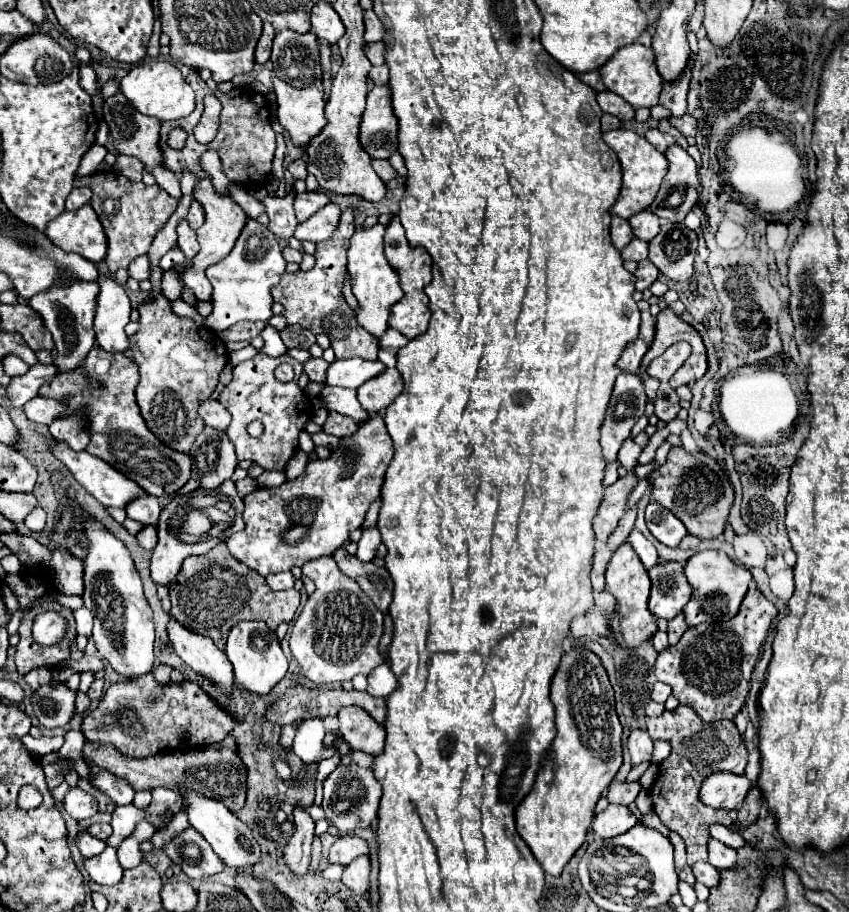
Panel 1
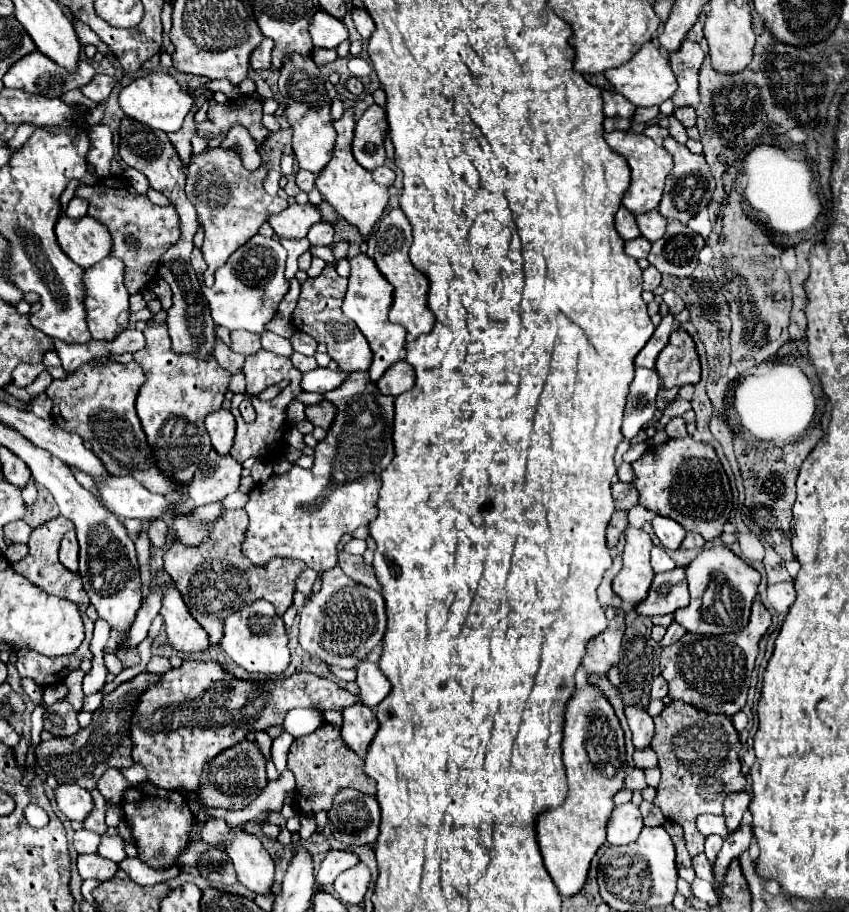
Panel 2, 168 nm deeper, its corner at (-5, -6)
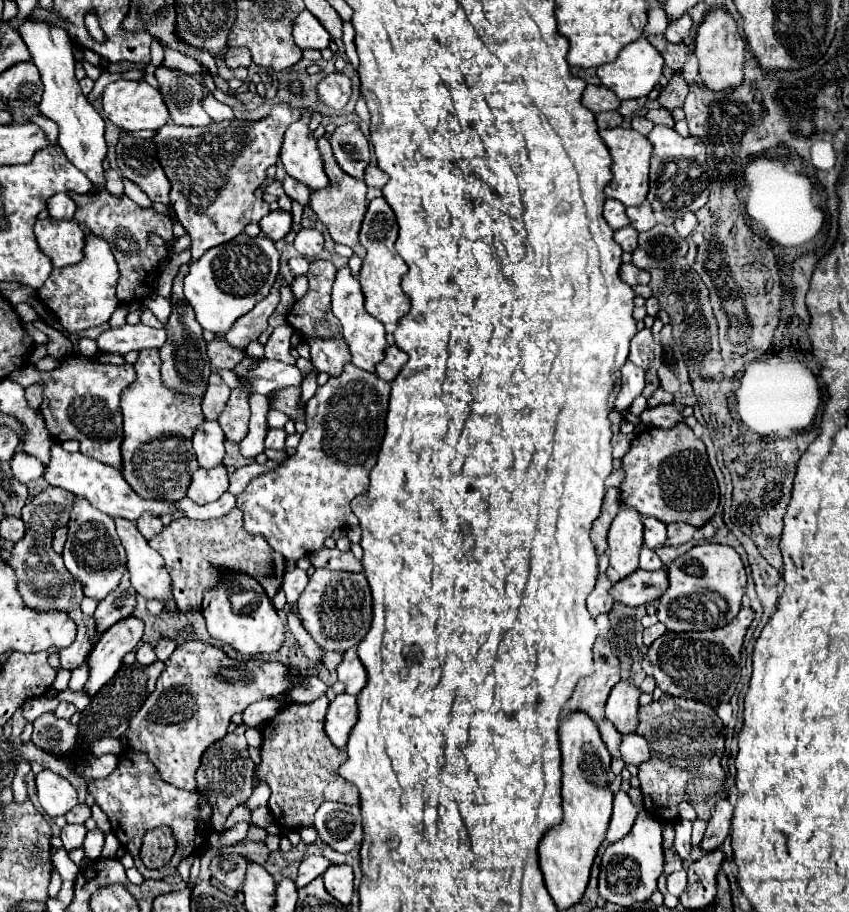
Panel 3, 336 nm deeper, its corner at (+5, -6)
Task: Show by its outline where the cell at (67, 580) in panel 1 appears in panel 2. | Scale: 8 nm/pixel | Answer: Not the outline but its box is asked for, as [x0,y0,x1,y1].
[59,531,79,573]

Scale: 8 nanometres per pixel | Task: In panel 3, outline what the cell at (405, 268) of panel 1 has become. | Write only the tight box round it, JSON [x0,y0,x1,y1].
[359,197,411,325]

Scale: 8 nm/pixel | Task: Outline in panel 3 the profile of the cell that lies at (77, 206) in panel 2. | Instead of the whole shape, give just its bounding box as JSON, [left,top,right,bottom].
[47,193,75,219]

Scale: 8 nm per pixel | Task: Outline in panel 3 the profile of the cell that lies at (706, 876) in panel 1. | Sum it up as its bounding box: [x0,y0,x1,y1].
[675,821,691,859]

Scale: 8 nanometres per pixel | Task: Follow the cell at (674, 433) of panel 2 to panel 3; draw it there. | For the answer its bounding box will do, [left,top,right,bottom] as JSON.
[639,403,683,429]

